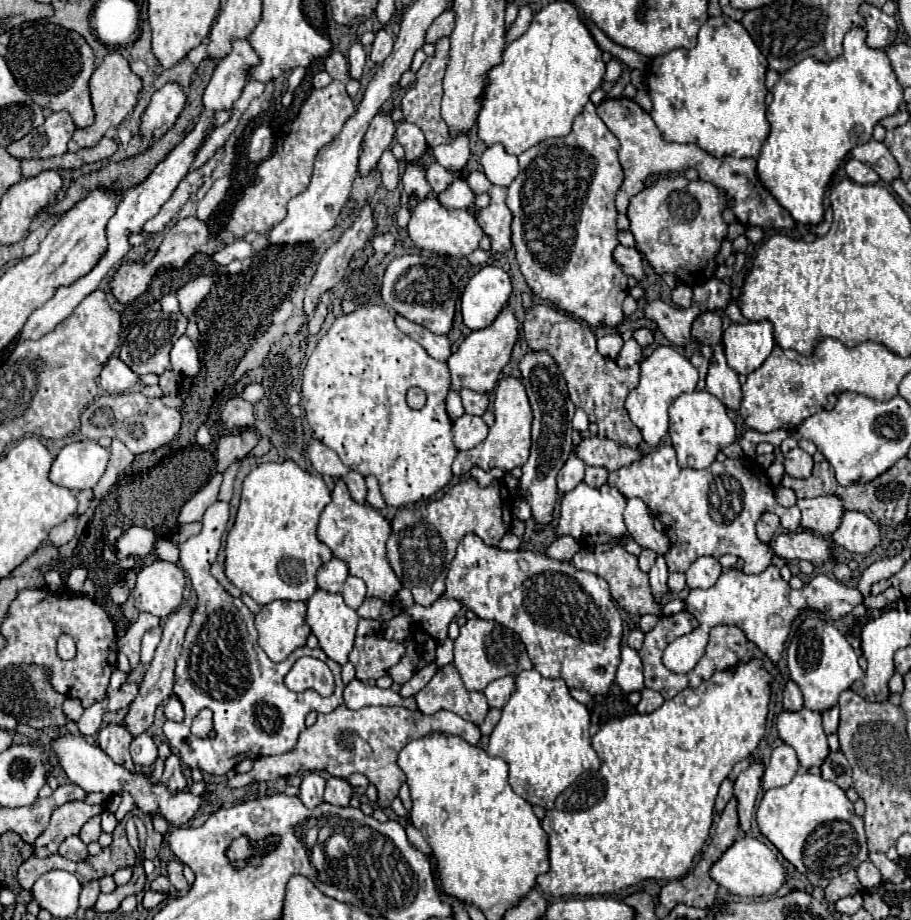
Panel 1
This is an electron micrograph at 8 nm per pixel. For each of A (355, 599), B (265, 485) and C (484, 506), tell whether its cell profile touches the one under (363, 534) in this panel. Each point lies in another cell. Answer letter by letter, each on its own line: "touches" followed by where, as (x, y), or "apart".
A: touches (363, 581)
B: touches (317, 528)
C: touches (389, 560)

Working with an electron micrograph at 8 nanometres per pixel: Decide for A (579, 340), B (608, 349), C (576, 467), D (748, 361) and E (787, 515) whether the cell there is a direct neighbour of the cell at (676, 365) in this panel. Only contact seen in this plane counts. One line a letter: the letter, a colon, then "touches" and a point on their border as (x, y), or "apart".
A: touches (626, 409)
B: apart
C: apart
D: apart
E: touches (657, 444)

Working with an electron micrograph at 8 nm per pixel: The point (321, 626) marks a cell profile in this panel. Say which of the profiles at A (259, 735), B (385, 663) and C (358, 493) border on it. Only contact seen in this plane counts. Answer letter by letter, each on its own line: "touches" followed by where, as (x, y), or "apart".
A: touches (329, 657)
B: touches (352, 649)
C: apart

